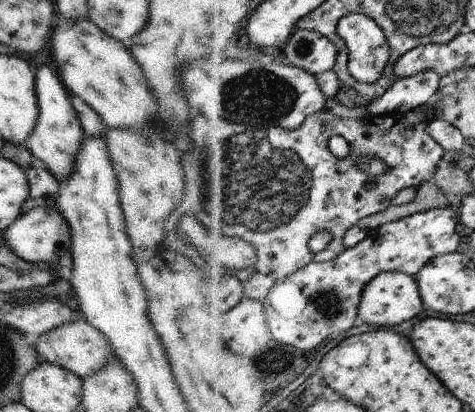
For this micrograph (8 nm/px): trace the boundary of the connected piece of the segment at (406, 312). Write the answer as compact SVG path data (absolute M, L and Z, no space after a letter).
M389 271L376 276L367 286L360 304L360 322L387 329L417 318L427 308L422 297L418 276L401 271Z

